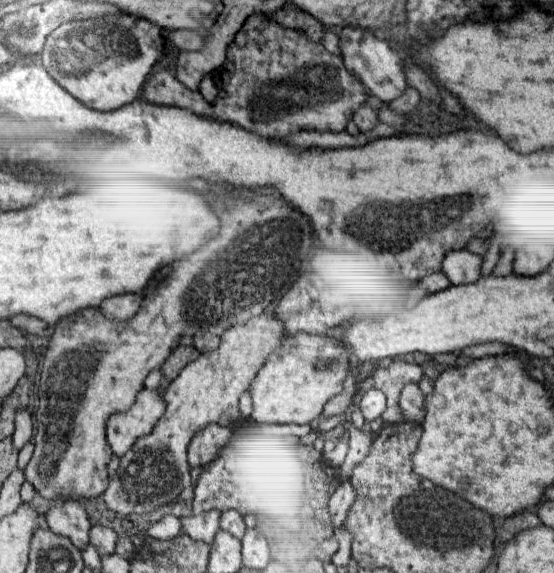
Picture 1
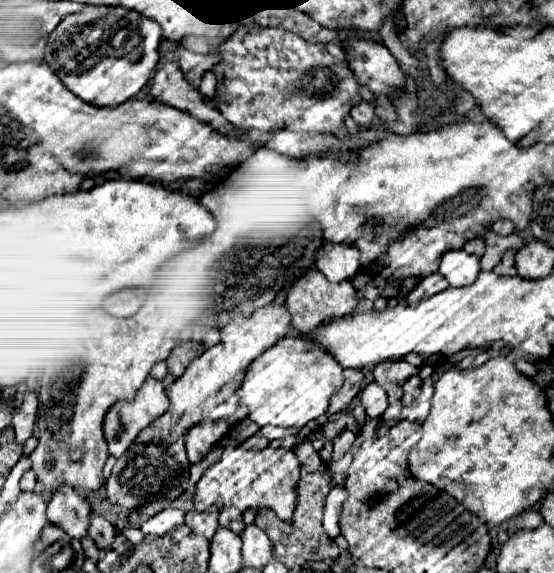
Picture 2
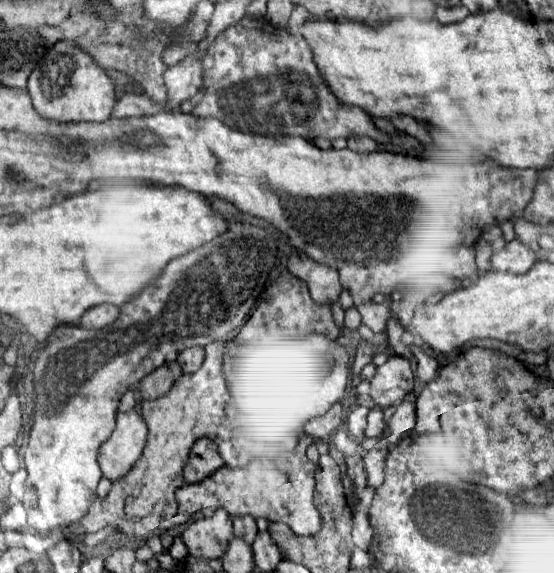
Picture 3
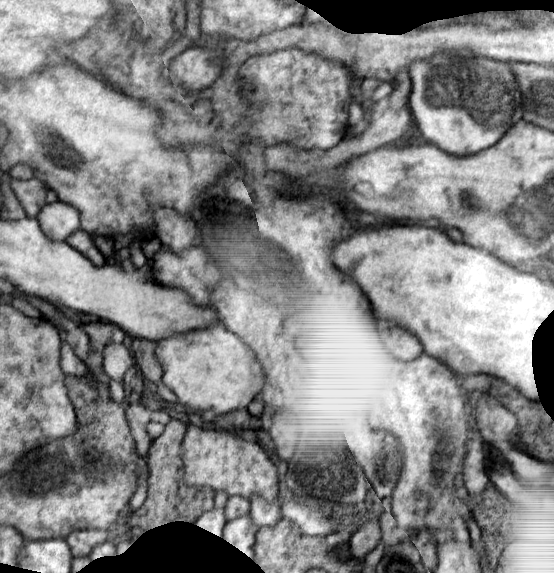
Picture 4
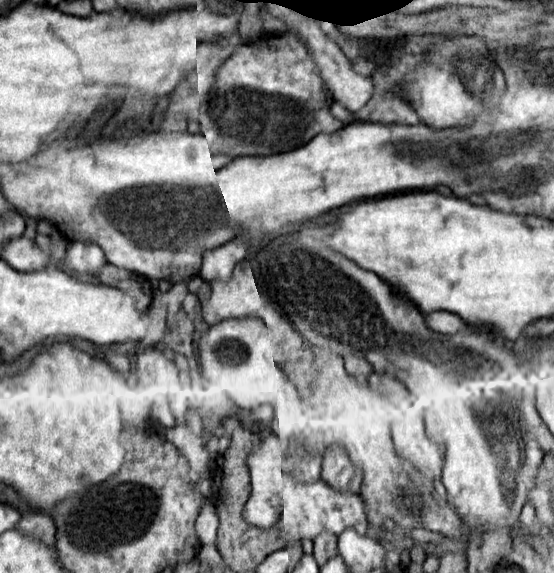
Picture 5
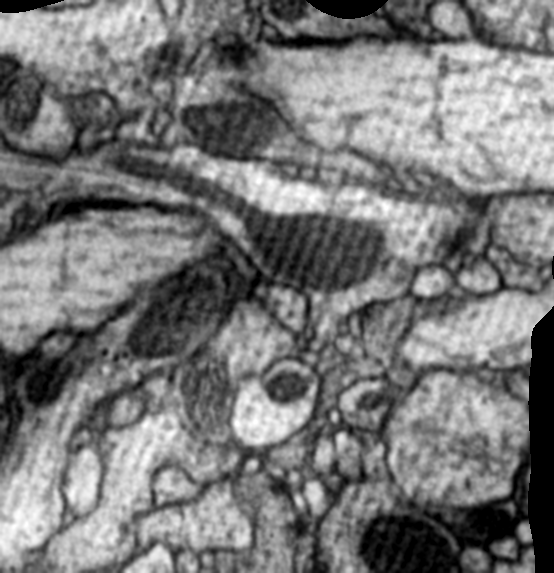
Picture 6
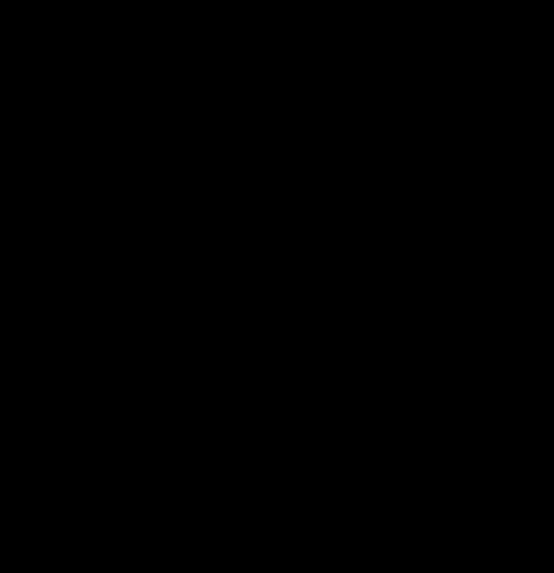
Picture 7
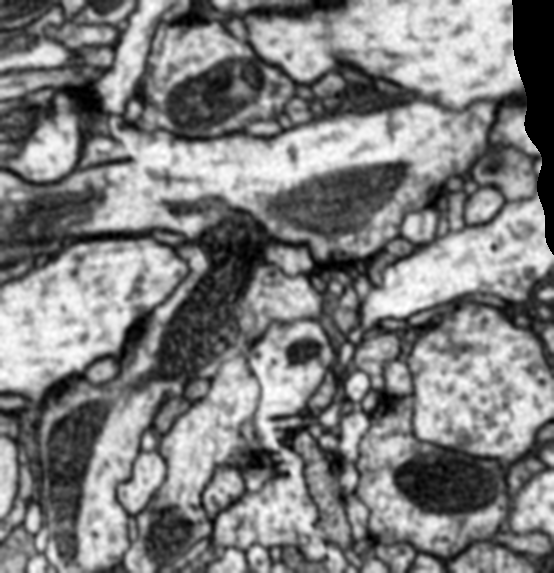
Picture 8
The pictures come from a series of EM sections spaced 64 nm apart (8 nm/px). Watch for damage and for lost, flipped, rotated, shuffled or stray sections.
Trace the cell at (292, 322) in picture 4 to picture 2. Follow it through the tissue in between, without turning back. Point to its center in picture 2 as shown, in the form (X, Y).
(207, 337)

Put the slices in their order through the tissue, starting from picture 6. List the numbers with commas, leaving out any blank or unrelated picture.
6, 3, 5, 8, 1, 2, 4

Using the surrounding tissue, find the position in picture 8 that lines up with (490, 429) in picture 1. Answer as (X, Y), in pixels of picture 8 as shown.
(477, 383)

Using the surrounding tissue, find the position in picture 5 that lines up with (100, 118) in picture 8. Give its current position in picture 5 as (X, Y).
(380, 76)

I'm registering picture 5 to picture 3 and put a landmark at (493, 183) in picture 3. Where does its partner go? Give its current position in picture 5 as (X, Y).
(43, 178)

